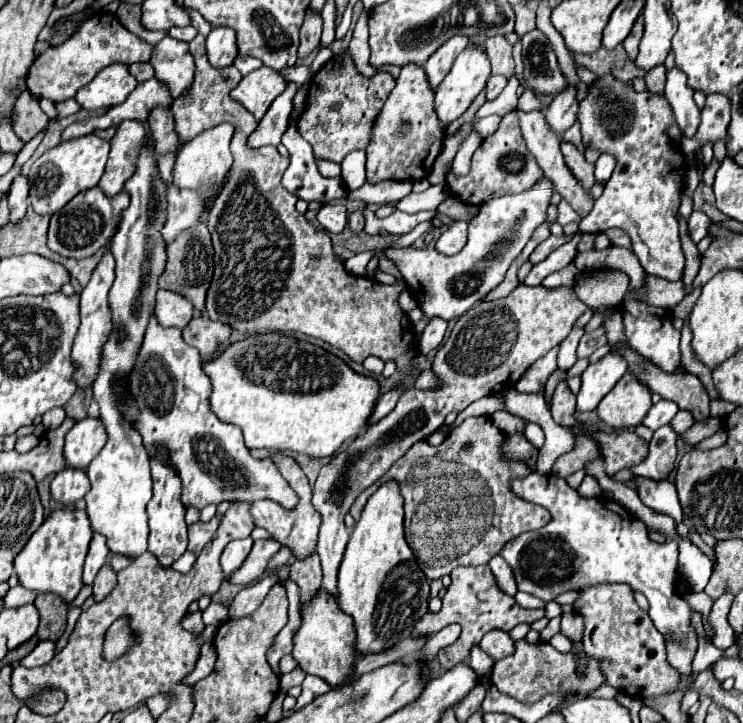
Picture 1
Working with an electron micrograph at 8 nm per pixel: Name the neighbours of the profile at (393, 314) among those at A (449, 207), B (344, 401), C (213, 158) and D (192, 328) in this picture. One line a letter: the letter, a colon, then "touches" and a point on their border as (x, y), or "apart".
A: apart
B: touches (263, 333)
C: touches (230, 140)
D: touches (219, 320)

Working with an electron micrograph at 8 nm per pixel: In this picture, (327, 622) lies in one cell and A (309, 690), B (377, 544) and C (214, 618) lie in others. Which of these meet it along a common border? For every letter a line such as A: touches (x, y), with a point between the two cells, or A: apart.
A: touches (321, 678)
B: touches (352, 625)
C: apart

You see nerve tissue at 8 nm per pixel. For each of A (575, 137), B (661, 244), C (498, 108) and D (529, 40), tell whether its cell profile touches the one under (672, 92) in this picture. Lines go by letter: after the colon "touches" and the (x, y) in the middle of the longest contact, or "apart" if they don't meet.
A: apart
B: touches (670, 107)
C: apart
D: apart

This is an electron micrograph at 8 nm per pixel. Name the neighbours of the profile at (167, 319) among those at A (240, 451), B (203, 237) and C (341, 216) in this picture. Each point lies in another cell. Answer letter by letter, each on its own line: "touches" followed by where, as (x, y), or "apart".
A: touches (162, 324)
B: touches (179, 294)
C: apart

